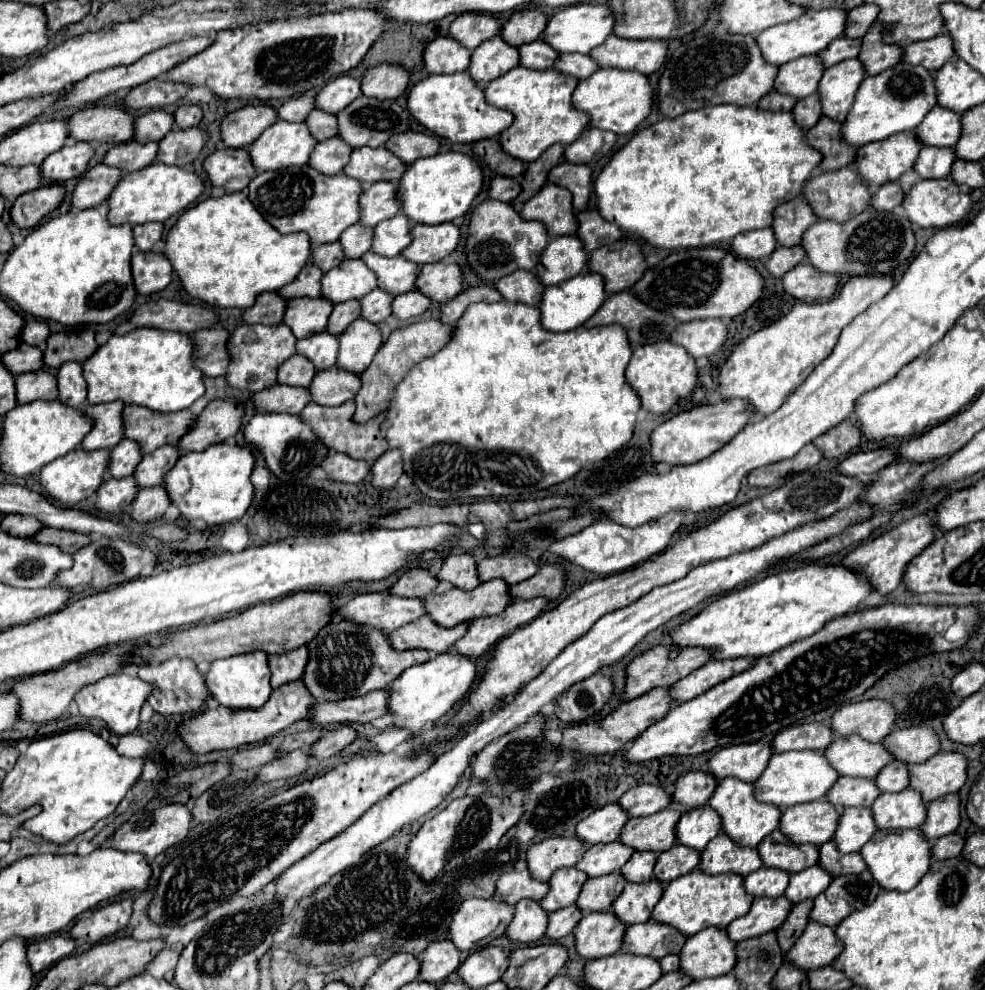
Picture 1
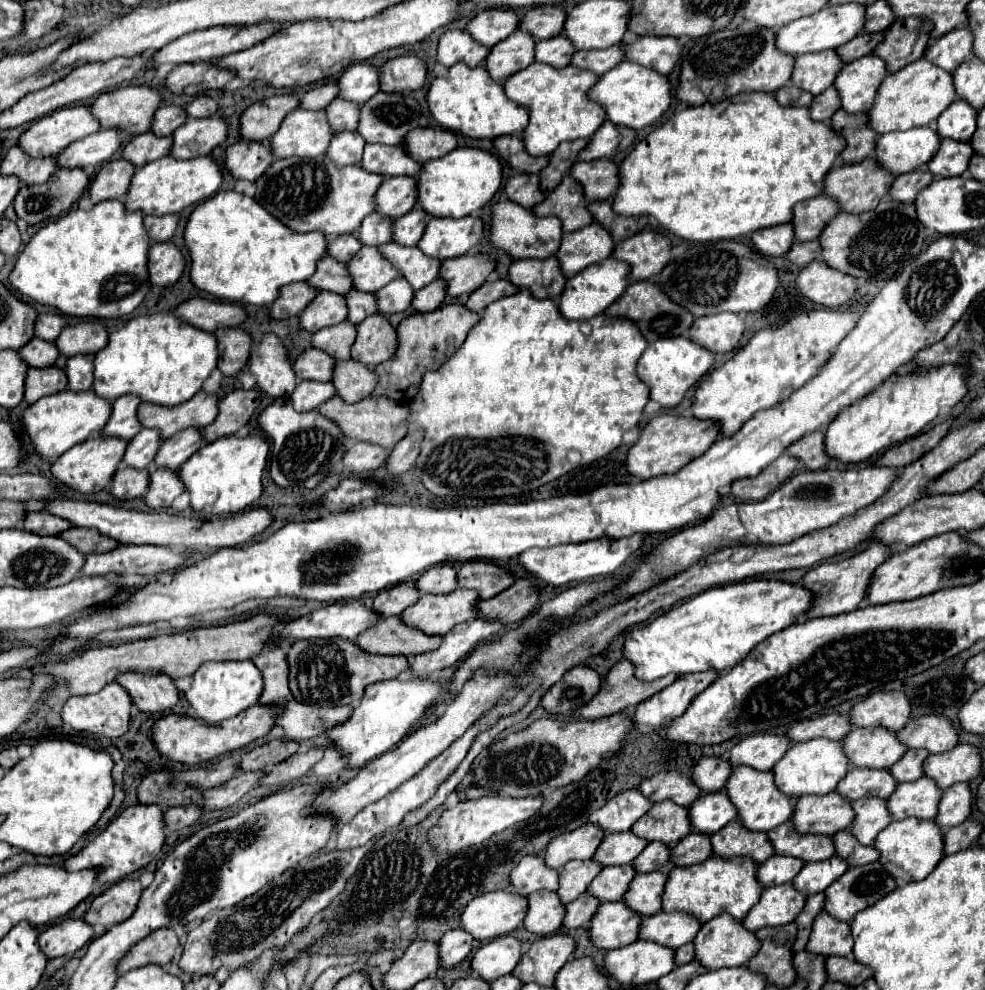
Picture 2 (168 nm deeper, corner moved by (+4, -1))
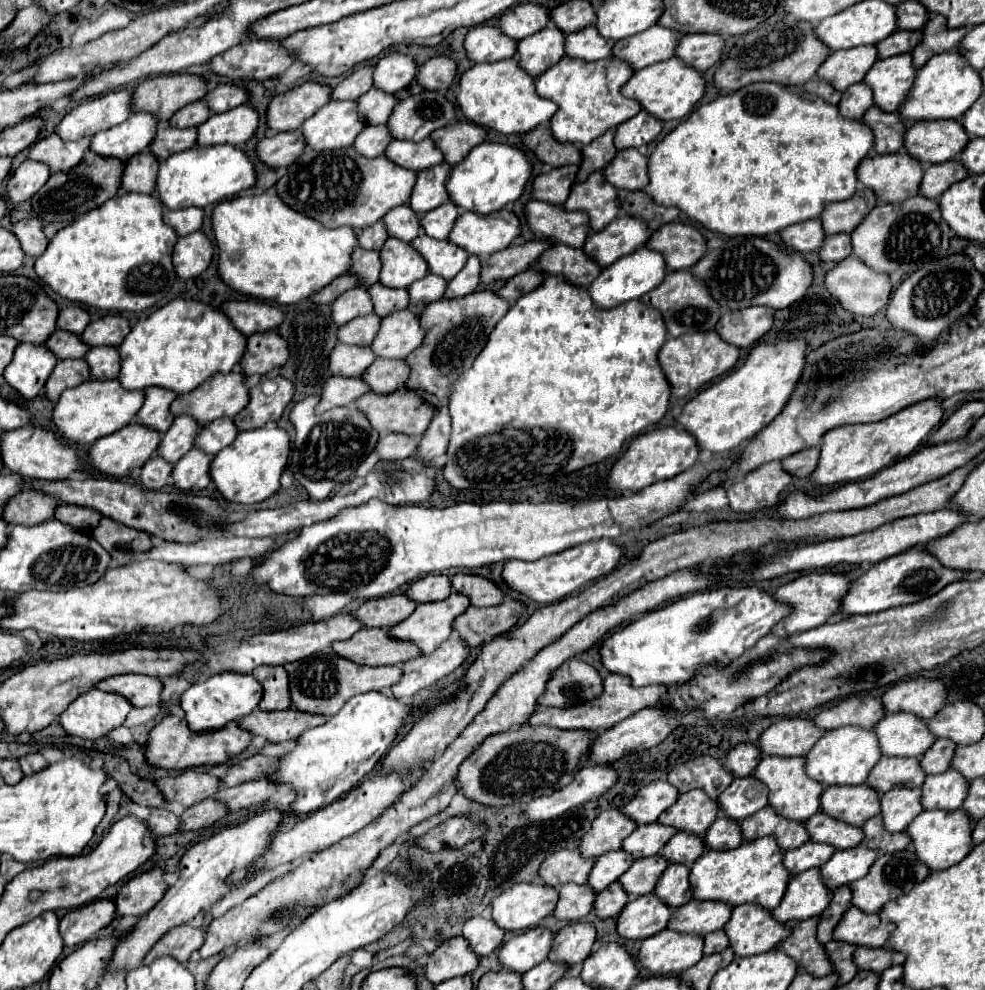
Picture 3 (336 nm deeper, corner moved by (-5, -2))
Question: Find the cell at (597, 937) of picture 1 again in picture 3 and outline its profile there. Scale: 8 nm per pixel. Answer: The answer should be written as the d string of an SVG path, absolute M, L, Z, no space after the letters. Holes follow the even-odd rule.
M654 894L630 900L618 916L616 932L626 940L644 940L666 928L670 908Z

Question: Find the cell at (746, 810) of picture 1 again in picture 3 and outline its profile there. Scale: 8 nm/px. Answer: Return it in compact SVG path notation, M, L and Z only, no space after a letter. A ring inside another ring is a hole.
M764 756L756 770L752 772L752 776L768 786L768 804L774 808L778 816L804 822L806 818L818 812L818 798L824 786L818 786L818 782L810 782L810 778L806 778L806 772L802 770L802 758Z

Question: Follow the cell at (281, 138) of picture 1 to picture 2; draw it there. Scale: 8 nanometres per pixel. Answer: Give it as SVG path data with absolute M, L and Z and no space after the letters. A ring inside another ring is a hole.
M295 109L281 123L279 131L271 139L275 157L317 157L327 153L333 129L325 117L325 111Z

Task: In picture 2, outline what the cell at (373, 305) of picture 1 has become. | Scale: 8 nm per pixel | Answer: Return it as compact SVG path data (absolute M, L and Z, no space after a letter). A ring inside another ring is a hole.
M399 277L393 279L389 285L385 285L381 291L377 291L375 295L381 313L399 313L411 307L415 289L411 289L411 285L403 277Z

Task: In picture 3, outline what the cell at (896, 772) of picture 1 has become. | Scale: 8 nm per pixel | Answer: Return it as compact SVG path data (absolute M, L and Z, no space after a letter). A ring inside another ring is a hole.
M936 740L920 758L920 768L924 774L942 774L948 770L950 758L954 754L954 742L950 740Z

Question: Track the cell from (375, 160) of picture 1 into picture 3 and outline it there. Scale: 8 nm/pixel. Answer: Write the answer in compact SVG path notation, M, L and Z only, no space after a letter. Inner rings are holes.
M430 138L422 142L406 142L406 140L392 140L386 148L386 158L390 162L396 162L402 168L408 170L426 170L430 166L442 164L442 152L434 146Z

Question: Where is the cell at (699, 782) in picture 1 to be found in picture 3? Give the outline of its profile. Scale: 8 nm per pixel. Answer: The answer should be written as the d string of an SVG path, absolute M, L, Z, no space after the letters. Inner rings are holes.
M740 744L728 752L724 766L726 770L732 772L732 776L744 778L752 774L754 766L758 766L760 760L762 760L762 754L756 744Z

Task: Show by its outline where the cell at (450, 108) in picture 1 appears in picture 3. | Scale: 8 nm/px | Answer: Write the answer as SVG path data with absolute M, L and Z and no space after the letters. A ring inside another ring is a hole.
M518 58L500 60L492 64L474 64L458 82L458 108L474 124L496 130L500 134L524 134L538 124L550 122L556 112L556 104L544 100L534 90L534 78L518 68Z

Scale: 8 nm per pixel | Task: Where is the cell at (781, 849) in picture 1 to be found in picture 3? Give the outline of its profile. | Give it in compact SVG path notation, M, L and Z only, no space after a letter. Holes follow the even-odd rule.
M818 812L804 822L806 832L810 834L810 842L830 844L836 850L846 850L850 846L858 846L862 842L862 830L854 826L846 826L844 822L834 822L834 818L826 818L826 814Z

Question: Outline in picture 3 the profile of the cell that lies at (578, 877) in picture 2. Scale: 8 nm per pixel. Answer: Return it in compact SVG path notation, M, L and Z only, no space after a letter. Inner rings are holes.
M624 850L602 854L600 858L596 858L596 862L594 862L592 870L590 870L588 886L594 892L604 890L614 880L618 880L618 876L622 876L630 868L632 862L634 862L634 858L630 858L630 854L626 854Z

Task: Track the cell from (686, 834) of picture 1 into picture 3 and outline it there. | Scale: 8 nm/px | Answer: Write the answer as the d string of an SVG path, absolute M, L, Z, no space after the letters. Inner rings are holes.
M752 776L736 778L718 798L718 806L726 814L726 818L740 822L746 816L762 810L768 804L766 796L768 790L760 780Z

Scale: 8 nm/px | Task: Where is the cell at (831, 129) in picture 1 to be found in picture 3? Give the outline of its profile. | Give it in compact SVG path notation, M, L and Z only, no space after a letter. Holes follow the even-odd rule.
M870 106L862 116L862 122L874 132L874 152L888 154L898 152L904 146L906 126L898 118L898 114L882 112L876 106Z

